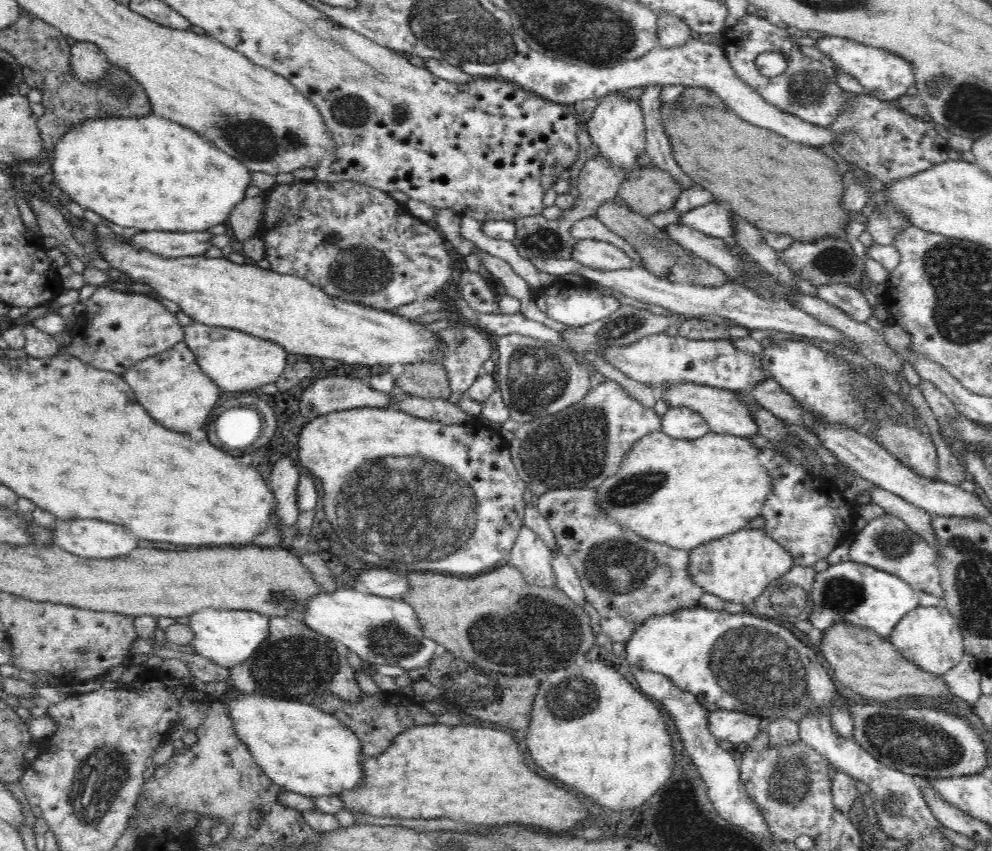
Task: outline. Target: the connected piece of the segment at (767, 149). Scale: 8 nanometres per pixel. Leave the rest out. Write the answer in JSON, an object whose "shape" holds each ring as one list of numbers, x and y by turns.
{"shape":[[668,104,661,110,661,123,670,138,673,157,681,169,711,192,717,201,728,203,734,213,763,232,788,234,794,240,806,242,822,237,838,237,846,241,845,226,853,220,854,211,841,207,841,196,846,187,842,185,843,175,840,175,834,159,819,149,791,142,770,129,750,124,730,109,702,105,676,113,673,104]]}

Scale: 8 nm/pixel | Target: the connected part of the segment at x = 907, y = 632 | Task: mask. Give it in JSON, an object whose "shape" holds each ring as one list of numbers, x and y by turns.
{"shape":[[942,604,924,607,918,605,906,613,892,632,888,640,898,649,906,660,913,662,922,670,942,676,962,660,965,648,963,632,954,615]]}

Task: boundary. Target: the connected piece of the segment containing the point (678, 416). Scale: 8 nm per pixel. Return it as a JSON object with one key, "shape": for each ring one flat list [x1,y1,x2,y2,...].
{"shape":[[686,407,669,408,662,416,661,431,672,438,692,440,708,434,710,428,704,418]]}

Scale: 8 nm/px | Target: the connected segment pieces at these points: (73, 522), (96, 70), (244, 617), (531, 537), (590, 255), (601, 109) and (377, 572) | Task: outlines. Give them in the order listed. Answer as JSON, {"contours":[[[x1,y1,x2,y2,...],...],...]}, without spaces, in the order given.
{"contours":[[[91,518,68,519,59,521,53,530,56,545,62,547,66,552,84,558,111,559,114,557,125,557,129,552,138,548,138,538,130,534,126,528,108,524,108,522,96,521]],[[86,41,71,46,69,63,72,74,84,84,105,81,111,64,98,45]],[[213,608,197,610,190,616,189,628,194,633,194,639,187,645,193,648,193,652,196,654,208,658,220,666,230,668,244,662,254,651,260,648,262,641,270,636,269,620,270,617,264,616,256,611,231,611]],[[526,525,518,531,507,564,517,568,526,582,538,586,555,586,552,551]],[[584,239,574,244,573,258,594,270,632,268,635,263,622,249,607,241]],[[611,93,600,100,586,129,592,143,598,147,600,158,605,158,609,164,621,168,623,172,631,172,639,167,638,158,646,149,645,118,638,100,622,97,618,93]],[[380,568,364,570,360,574,360,582,368,588,370,594,384,598,398,599,410,590,407,578]]]}

